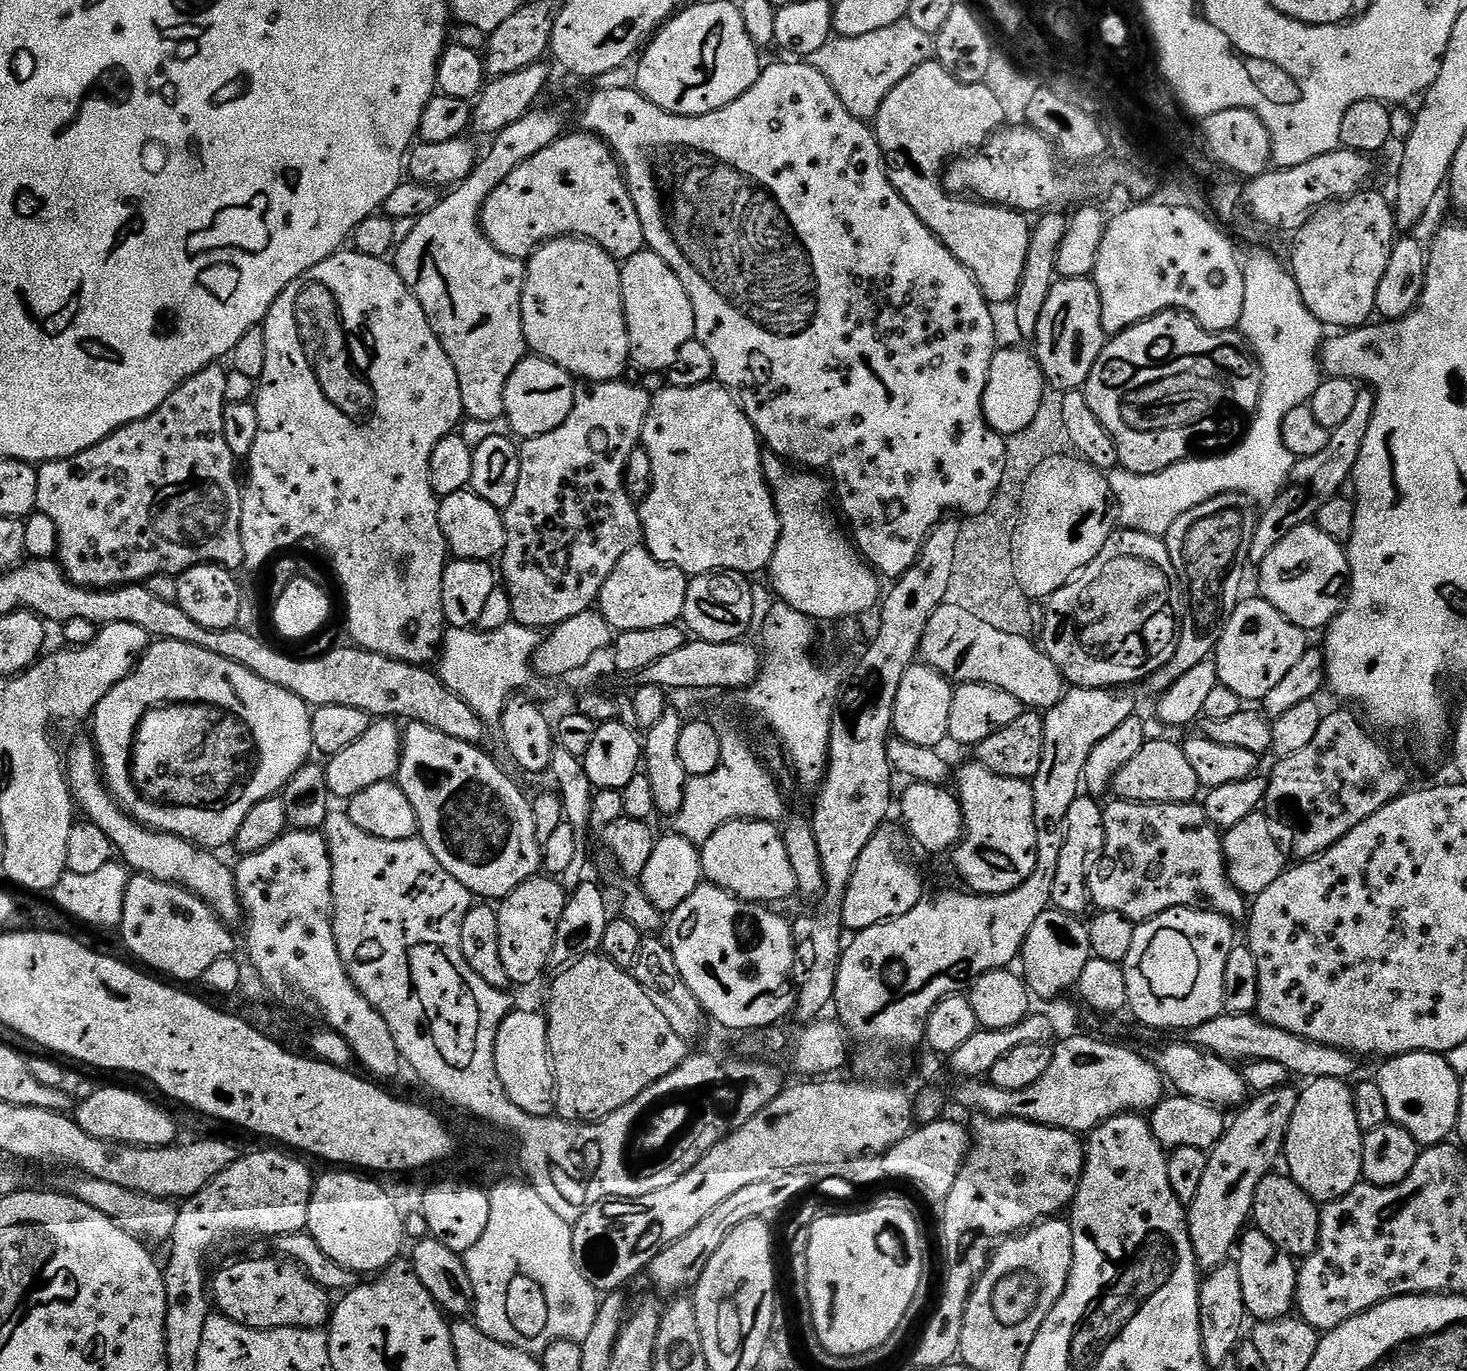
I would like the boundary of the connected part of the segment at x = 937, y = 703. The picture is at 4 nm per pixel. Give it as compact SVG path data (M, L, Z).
M923 662L912 663L906 674L902 674L902 686L898 686L898 698L894 702L892 726L895 735L906 742L914 742L914 746L939 749L940 743L949 739L953 691L953 681L945 678L941 672Z

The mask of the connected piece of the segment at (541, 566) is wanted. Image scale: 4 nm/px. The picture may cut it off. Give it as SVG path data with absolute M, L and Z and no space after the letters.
M623 379L611 380L608 384L577 383L570 418L566 418L566 422L562 422L562 426L558 426L558 430L550 430L550 434L542 434L541 436L524 440L519 445L518 490L514 490L514 502L510 502L510 506L503 509L506 546L502 553L502 561L504 560L502 584L510 594L512 619L517 624L537 630L551 630L556 625L589 611L599 601L602 586L606 582L606 578L610 578L614 566L618 566L618 558L622 558L622 554L626 554L626 550L637 547L641 543L642 529L638 504L637 501L632 501L631 494L624 489L624 471L628 468L628 459L631 458L632 451L635 448L637 451L638 445L641 443L640 435L652 405L652 396L650 392L647 392L644 388L639 388L636 384L624 383Z

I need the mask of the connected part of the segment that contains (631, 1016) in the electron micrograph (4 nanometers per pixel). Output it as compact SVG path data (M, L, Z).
M593 954L573 960L561 972L564 973L553 982L552 989L548 992L546 1015L548 1017L548 1052L552 1056L552 1073L556 1075L556 1112L563 1119L573 1122L603 1120L604 1117L614 1114L614 1110L622 1110L622 1106L634 1102L634 1098L638 1098L638 1094L642 1094L642 1090L646 1090L650 1086L654 1086L654 1082L666 1078L666 1074L670 1074L679 1064L688 1059L690 1055L689 1041L681 1037L674 1030L674 1026L670 1026L666 1014L662 1014L662 1010L658 1010L658 1006L654 1006L654 998L650 998L644 985L638 983L635 975L629 969L620 968L603 954Z

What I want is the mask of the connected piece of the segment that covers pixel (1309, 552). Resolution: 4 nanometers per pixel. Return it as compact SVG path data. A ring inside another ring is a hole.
M1309 522L1290 530L1270 554L1258 566L1260 592L1291 624L1299 628L1327 629L1332 619L1344 609L1350 591L1352 571L1348 565L1348 553L1339 540L1322 534L1315 523Z

